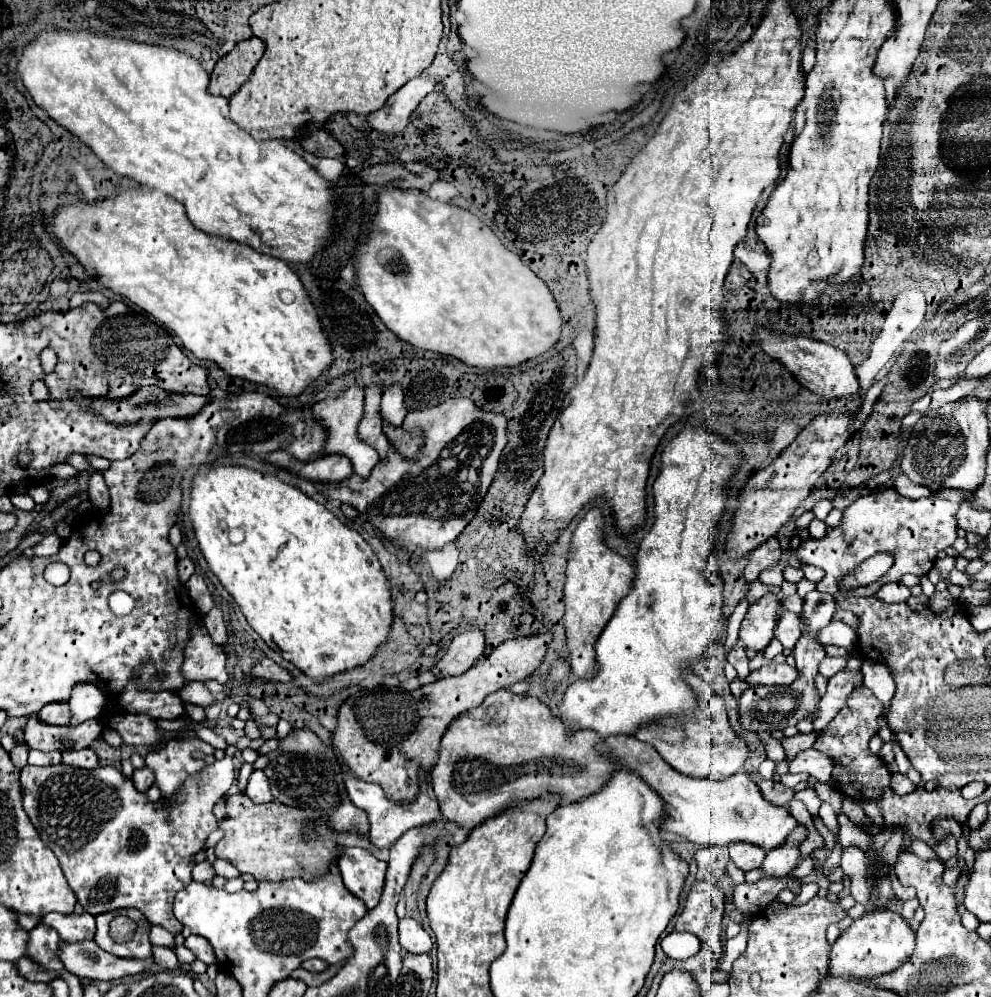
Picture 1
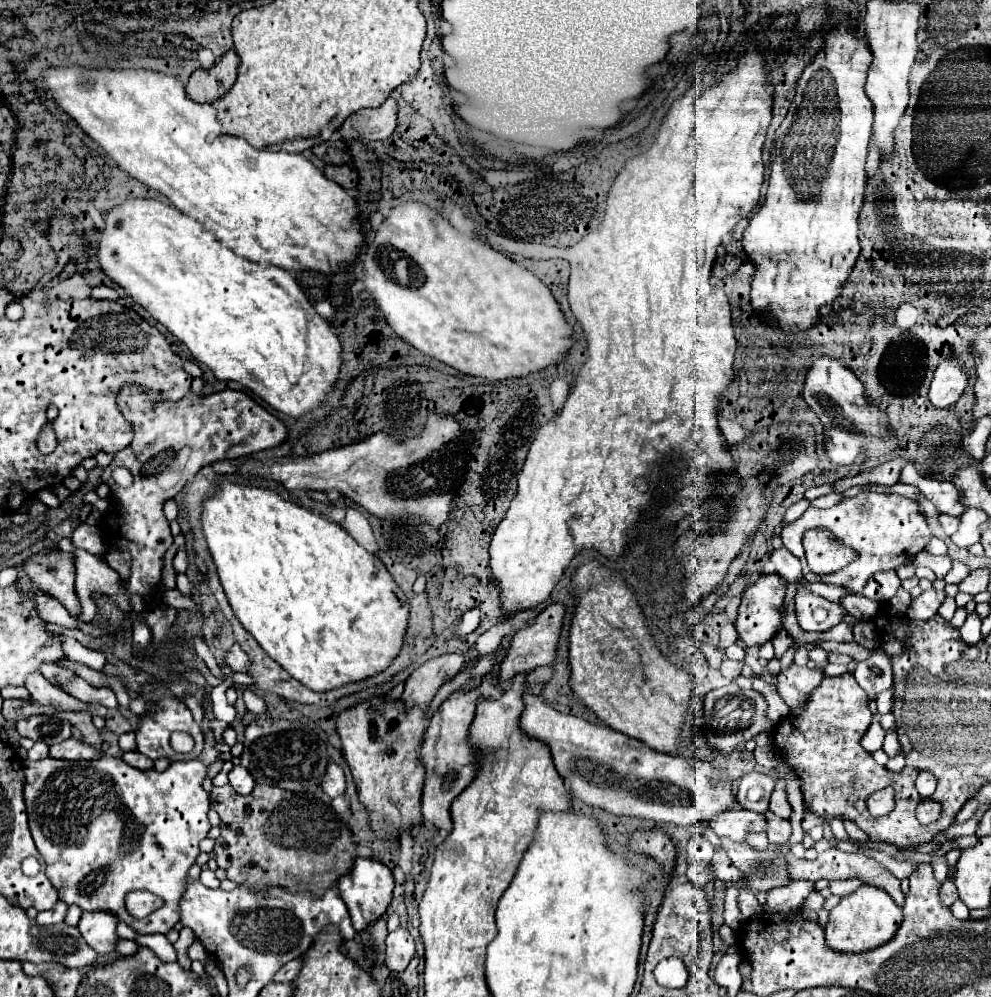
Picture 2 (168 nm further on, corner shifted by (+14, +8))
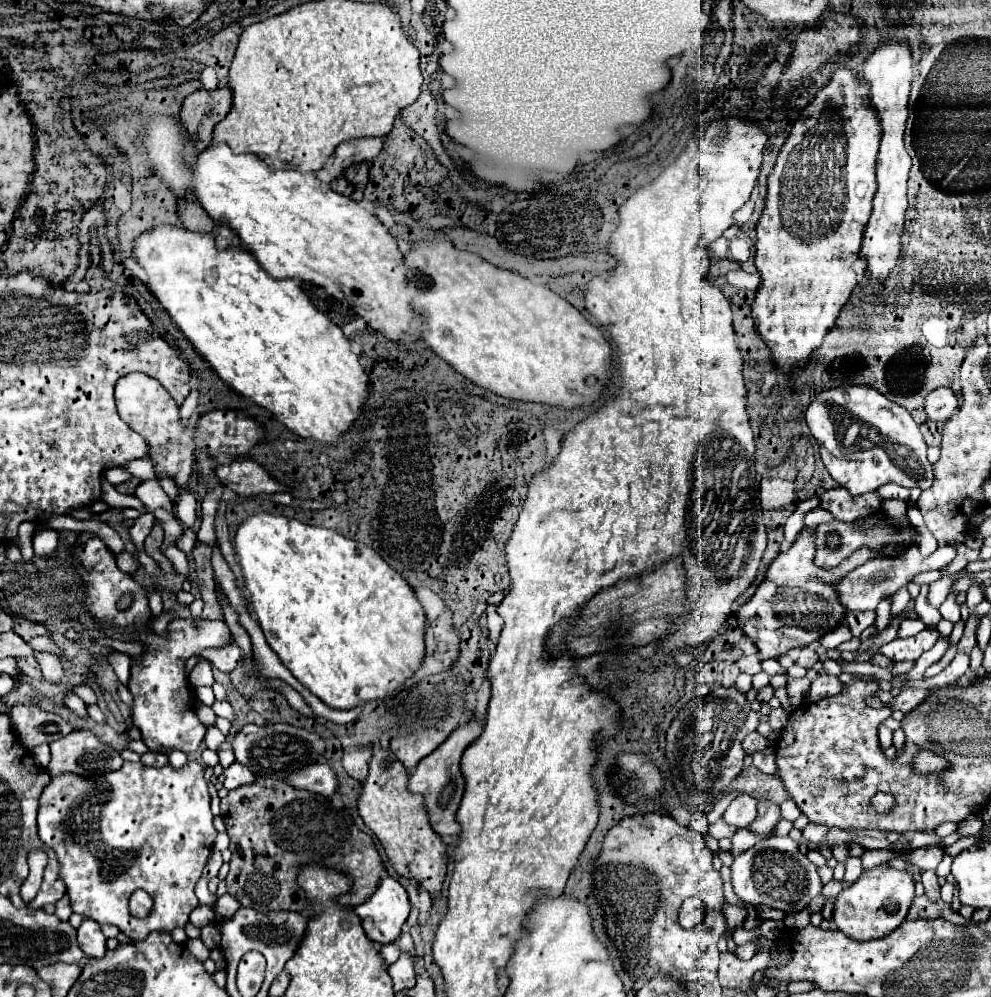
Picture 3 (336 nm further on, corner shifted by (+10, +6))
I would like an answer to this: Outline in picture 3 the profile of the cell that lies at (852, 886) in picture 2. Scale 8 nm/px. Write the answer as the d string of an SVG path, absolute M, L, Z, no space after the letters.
M869 849L865 851L865 857L863 857L863 867L869 869L869 867L875 867L879 863L885 863L887 859L891 859L893 853L887 851L887 849Z

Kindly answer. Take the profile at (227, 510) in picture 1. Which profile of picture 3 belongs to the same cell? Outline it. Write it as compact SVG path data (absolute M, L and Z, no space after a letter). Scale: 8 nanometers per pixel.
M257 513L239 525L235 555L269 647L313 695L333 709L353 709L375 701L401 705L397 697L403 685L423 665L425 613L411 585L371 547L345 539L333 529L311 527L281 515Z

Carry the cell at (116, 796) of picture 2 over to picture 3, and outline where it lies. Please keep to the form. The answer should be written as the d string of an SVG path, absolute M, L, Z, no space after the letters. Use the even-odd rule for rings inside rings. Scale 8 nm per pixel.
M125 761L121 771L103 775L101 781L77 775L53 777L39 797L39 837L57 853L61 879L67 885L73 911L97 921L99 925L111 923L119 927L133 941L145 939L151 931L185 927L189 913L199 903L193 889L203 873L217 835L209 801L203 765L197 761L187 761L181 769L171 765L145 767L143 763ZM137 889L147 891L153 899L153 909L145 919L131 917L127 907L131 893Z

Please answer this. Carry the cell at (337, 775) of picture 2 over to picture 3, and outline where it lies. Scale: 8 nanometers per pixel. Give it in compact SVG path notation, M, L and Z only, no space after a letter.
M329 765L303 767L301 771L291 773L285 781L295 789L317 793L323 797L331 797L337 791L337 777Z

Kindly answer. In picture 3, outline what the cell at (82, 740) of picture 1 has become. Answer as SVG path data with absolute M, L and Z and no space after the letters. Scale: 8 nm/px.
M13 705L11 721L15 725L17 737L23 747L33 749L41 743L51 743L61 739L61 735L71 733L71 725L57 713L47 713L37 705Z

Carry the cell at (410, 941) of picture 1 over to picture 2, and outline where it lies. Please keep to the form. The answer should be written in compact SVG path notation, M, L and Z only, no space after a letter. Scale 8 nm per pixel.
M397 927L387 935L387 967L393 971L405 969L415 955L415 941L405 927Z

